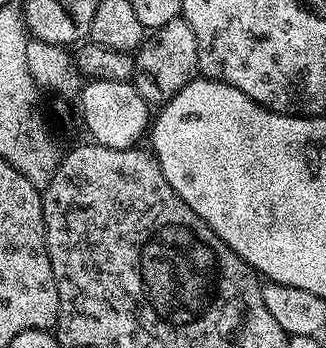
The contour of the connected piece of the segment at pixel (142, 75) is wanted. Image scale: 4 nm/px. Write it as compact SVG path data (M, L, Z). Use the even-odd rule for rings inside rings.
M183 17L155 28L153 35L156 35L153 39L152 36L145 38L135 52L136 72L131 82L136 84L138 93L149 105L163 105L173 99L191 79L197 78L200 70L198 37Z

